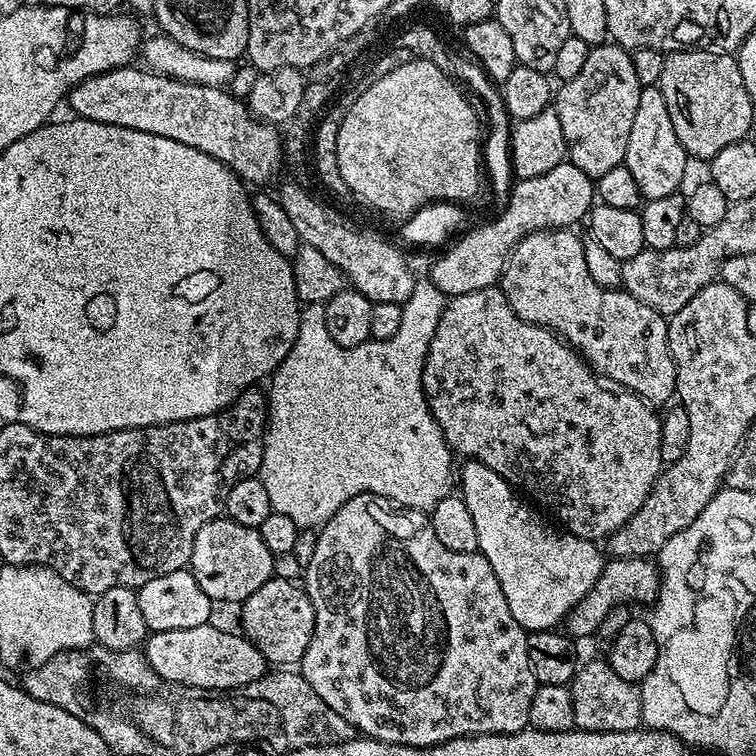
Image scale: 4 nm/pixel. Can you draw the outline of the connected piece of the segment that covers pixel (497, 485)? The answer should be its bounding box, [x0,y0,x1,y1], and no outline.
[462,459,602,634]

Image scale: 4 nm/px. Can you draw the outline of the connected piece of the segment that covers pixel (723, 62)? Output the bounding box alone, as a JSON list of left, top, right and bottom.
[658,50,754,161]

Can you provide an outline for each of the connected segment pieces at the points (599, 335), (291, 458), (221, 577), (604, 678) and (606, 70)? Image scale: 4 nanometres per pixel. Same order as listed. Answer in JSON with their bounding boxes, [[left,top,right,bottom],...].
[[498,230,676,402],[258,282,454,530],[190,518,274,602],[570,658,641,732],[554,42,642,180]]

